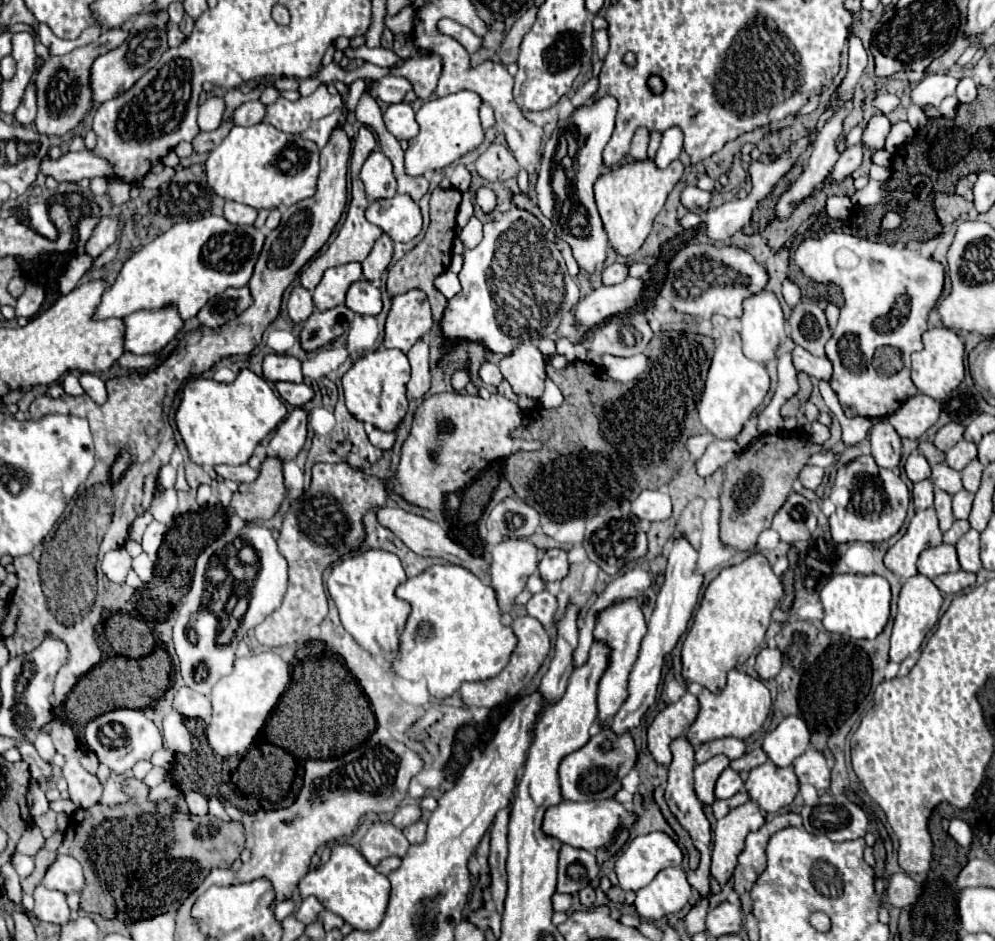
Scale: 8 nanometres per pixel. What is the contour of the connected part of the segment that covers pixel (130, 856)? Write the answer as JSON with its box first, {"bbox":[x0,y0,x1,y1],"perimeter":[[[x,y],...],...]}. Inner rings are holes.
{"bbox":[59,779,245,923],"perimeter":[[[127,779],[123,789],[131,795],[129,803],[117,807],[97,803],[73,813],[59,847],[59,853],[73,855],[83,865],[87,883],[81,893],[81,909],[85,913],[99,913],[123,923],[151,919],[165,911],[173,913],[213,867],[229,869],[241,855],[245,847],[241,823],[223,823],[211,815],[185,815],[163,801],[149,803],[149,789],[139,779]],[[203,825],[209,825],[209,835],[195,835]]]}

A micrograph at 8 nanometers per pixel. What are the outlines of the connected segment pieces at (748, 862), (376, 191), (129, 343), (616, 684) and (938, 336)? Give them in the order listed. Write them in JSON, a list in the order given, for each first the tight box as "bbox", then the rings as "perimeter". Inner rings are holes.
[{"bbox":[733,813,801,913],"perimeter":[[[781,813],[781,815],[775,815],[773,819],[769,819],[759,831],[755,831],[747,837],[745,851],[739,855],[739,863],[733,873],[733,887],[741,897],[741,905],[743,905],[745,913],[751,913],[751,909],[753,909],[749,891],[751,891],[753,883],[757,881],[757,877],[767,867],[765,849],[767,849],[769,837],[773,833],[777,833],[779,829],[791,827],[791,825],[801,827],[801,817],[797,813]]]},{"bbox":[361,149,397,203],"perimeter":[[[377,149],[369,155],[361,169],[361,181],[367,191],[369,203],[375,203],[377,199],[387,199],[397,193],[397,183],[393,177],[393,165],[391,161]]]},{"bbox":[125,307,183,355],"perimeter":[[[161,307],[157,311],[135,311],[125,319],[125,349],[137,355],[161,351],[183,329],[177,307]]]},{"bbox":[595,599,647,729],"perimeter":[[[623,599],[621,603],[613,603],[613,607],[605,607],[605,611],[597,613],[595,639],[605,641],[611,647],[609,667],[599,681],[599,695],[597,695],[601,729],[605,729],[609,725],[609,719],[619,711],[619,707],[627,699],[629,671],[633,669],[633,663],[637,661],[637,651],[641,647],[641,639],[645,637],[645,633],[647,633],[647,623],[645,623],[645,617],[643,617],[643,611],[641,611],[641,605],[637,599]]]},{"bbox":[911,327,965,401],"perimeter":[[[947,327],[939,329],[927,329],[923,333],[923,349],[911,355],[913,367],[911,367],[911,379],[917,387],[919,393],[929,395],[937,401],[945,399],[961,381],[965,375],[965,365],[963,365],[963,341],[957,337],[955,331]]]}]

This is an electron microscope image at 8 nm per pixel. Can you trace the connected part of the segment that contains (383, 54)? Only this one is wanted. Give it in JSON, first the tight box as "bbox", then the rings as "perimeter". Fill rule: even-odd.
{"bbox":[343,47,404,67],"perimeter":[[[347,47],[343,49],[343,55],[349,57],[349,59],[363,59],[367,63],[373,63],[377,67],[397,67],[402,65],[404,61],[399,58],[391,49],[383,49],[383,47],[377,47],[377,49],[369,49],[369,47]]]}

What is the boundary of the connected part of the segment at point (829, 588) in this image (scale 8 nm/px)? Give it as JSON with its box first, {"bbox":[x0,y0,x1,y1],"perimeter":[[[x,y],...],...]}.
{"bbox":[821,575,891,639],"perimeter":[[[835,575],[821,589],[821,603],[825,607],[823,627],[829,633],[841,633],[853,639],[875,639],[889,619],[891,591],[887,579],[879,575]]]}

